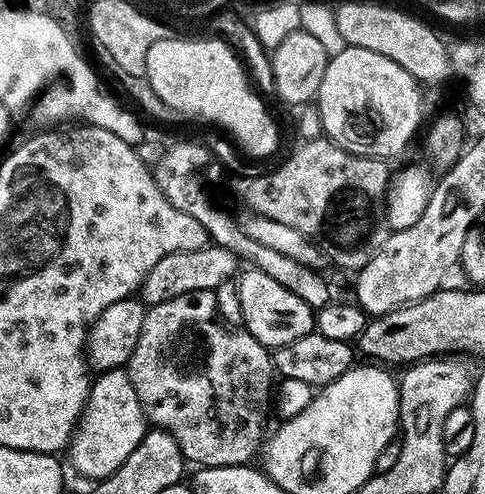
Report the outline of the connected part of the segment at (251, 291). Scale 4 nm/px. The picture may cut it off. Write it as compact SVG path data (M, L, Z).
M255 268L246 269L244 275L239 275L236 283L238 290L238 297L241 300L241 312L244 317L243 329L249 332L263 344L269 348L277 346L285 346L294 340L298 340L302 336L313 333L316 325L316 316L314 309L301 296L296 296L294 292L290 292L288 288L284 288L282 284L274 280L273 277L268 276L266 272L262 272Z

